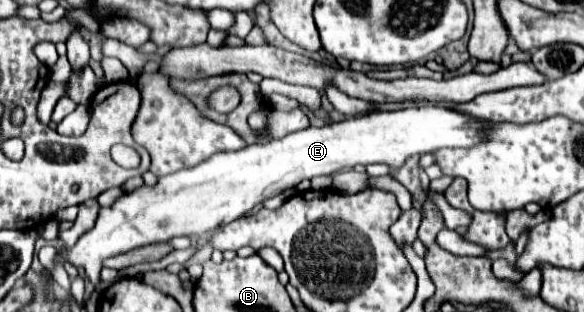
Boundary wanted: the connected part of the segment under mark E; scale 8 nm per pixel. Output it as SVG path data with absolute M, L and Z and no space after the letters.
M427 104L427 106L397 110L397 112L373 112L365 116L353 116L343 122L325 124L321 128L311 126L311 128L293 132L281 140L273 140L269 144L245 146L237 152L217 152L193 168L185 168L181 172L159 178L159 182L153 188L145 190L145 186L141 186L139 190L127 192L125 196L121 196L111 208L101 208L95 228L83 234L71 250L59 252L55 262L61 264L63 260L69 260L77 268L85 268L87 274L91 274L91 282L97 286L101 282L99 272L101 272L101 262L105 258L117 256L121 252L127 252L127 250L133 250L145 244L169 242L175 236L203 234L203 232L221 228L223 224L229 224L241 218L243 214L253 210L263 200L273 198L287 188L295 188L301 180L311 180L315 176L331 176L339 170L349 170L357 164L375 164L375 162L387 164L393 172L393 170L399 170L411 156L423 156L427 152L435 152L441 148L473 148L485 140L487 140L485 120L455 112L451 108Z

